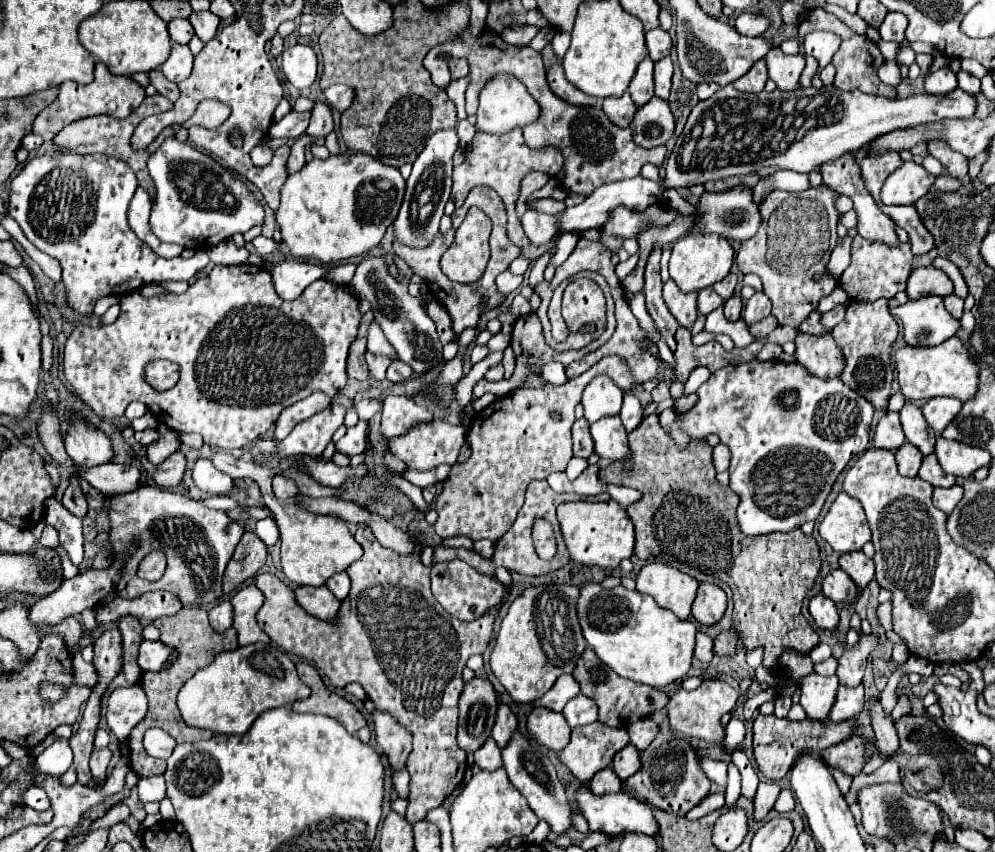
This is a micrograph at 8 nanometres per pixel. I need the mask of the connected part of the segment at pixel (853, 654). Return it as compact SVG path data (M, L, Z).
M863 635L859 639L859 647L845 649L843 657L839 659L839 667L837 667L837 677L839 677L841 685L857 687L861 683L865 665L867 665L867 657L871 655L871 651L875 647L877 647L875 635Z

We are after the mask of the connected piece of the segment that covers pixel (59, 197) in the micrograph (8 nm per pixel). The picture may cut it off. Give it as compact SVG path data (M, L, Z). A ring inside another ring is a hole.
M59 153L59 155L37 155L25 163L19 175L11 183L9 191L9 215L19 223L25 237L43 253L55 257L63 269L63 285L67 289L69 305L79 313L91 313L93 305L103 295L125 295L141 289L147 283L159 281L189 281L199 273L209 257L205 251L197 251L191 259L173 257L163 259L153 249L141 241L127 223L129 201L137 189L135 173L115 157L91 153Z

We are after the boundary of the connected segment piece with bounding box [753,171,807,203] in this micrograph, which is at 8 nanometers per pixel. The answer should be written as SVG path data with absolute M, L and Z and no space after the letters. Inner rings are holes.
M777 171L775 175L765 177L755 185L753 199L757 199L761 203L763 197L767 197L767 193L771 193L773 189L803 191L803 189L807 189L807 175L801 175L795 171Z

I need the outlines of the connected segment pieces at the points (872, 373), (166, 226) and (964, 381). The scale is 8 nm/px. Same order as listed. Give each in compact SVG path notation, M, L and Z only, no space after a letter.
M881 299L873 303L851 301L845 311L845 319L839 325L835 325L831 333L845 355L845 369L841 371L839 379L847 387L857 391L863 399L867 399L877 411L887 409L887 401L891 395L891 383L893 383L891 347L897 339L897 329L899 327L887 309L887 301Z
M175 137L165 139L147 159L147 171L155 183L151 229L161 241L177 243L185 249L201 249L227 241L233 233L245 233L253 225L263 225L263 205L247 185L189 143L181 143Z
M951 337L943 345L929 349L899 347L893 353L893 363L897 367L897 381L907 399L931 399L931 397L957 397L959 401L969 401L979 389L979 363L961 343L961 339Z

